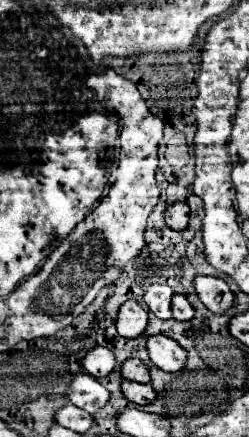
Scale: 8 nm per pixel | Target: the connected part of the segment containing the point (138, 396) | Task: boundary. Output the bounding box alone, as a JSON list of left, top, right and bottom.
[122,380,158,404]

